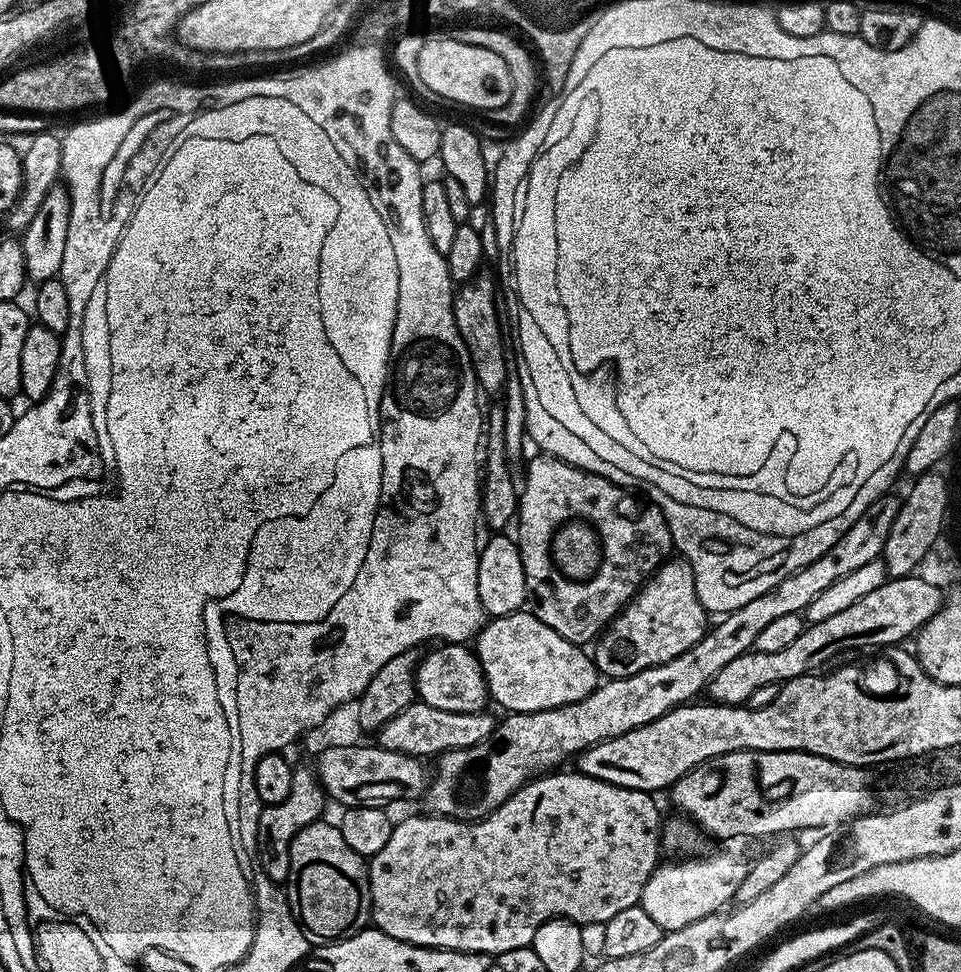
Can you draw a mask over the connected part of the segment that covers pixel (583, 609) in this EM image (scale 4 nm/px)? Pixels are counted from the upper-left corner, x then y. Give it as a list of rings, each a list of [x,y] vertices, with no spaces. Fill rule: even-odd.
[[[536,454],[524,472],[515,535],[526,574],[526,590],[531,603],[536,603],[536,617],[572,644],[584,646],[587,640],[595,641],[673,551],[672,535],[660,509],[643,508],[635,498],[629,489],[584,468],[575,468],[557,456]]]

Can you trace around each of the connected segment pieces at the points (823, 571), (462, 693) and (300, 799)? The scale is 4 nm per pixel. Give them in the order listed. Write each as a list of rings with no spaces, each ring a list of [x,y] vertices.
[[[885,494],[879,496],[863,514],[810,566],[798,570],[794,574],[787,576],[778,586],[774,586],[766,594],[758,594],[754,602],[746,602],[738,610],[727,613],[723,618],[717,619],[714,626],[709,627],[704,633],[704,637],[690,650],[678,654],[678,658],[670,658],[670,662],[662,662],[658,666],[650,666],[638,674],[629,676],[617,676],[615,678],[605,679],[597,683],[596,689],[586,698],[578,702],[570,702],[566,706],[558,706],[550,710],[541,712],[513,712],[505,715],[497,723],[495,730],[492,732],[491,739],[478,742],[476,746],[463,748],[462,750],[450,750],[442,752],[435,757],[436,772],[431,773],[430,783],[422,797],[422,803],[425,804],[427,811],[433,816],[446,816],[450,820],[481,820],[483,816],[489,816],[502,802],[506,802],[520,788],[523,788],[529,780],[547,773],[549,770],[556,770],[561,767],[563,760],[571,761],[580,755],[590,746],[598,742],[606,742],[610,738],[618,738],[618,734],[626,734],[635,728],[646,726],[662,714],[680,707],[697,699],[699,692],[703,693],[707,689],[708,683],[722,670],[722,666],[734,662],[742,654],[753,651],[759,632],[763,630],[770,622],[783,618],[785,614],[794,614],[795,612],[803,613],[804,608],[808,608],[827,588],[835,586],[839,580],[844,580],[847,576],[855,577],[870,562],[881,559],[884,555],[886,538],[890,534],[890,526],[894,526],[894,518],[898,518],[901,497],[899,495]]]
[[[441,643],[433,652],[425,651],[420,657],[420,665],[416,667],[416,694],[421,704],[429,704],[438,710],[450,710],[454,714],[466,714],[467,712],[483,712],[489,703],[488,687],[484,681],[484,675],[477,662],[475,653],[471,647],[462,644]]]
[[[297,767],[292,773],[292,785],[290,794],[277,804],[269,804],[261,807],[258,818],[258,830],[256,831],[256,859],[260,865],[261,872],[265,872],[272,883],[280,886],[287,881],[290,870],[290,846],[292,840],[308,824],[315,824],[321,819],[324,812],[326,797],[316,778],[316,773],[311,767]]]

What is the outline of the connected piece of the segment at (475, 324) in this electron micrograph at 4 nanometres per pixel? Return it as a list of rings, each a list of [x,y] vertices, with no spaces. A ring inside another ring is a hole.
[[[477,274],[473,276],[471,280],[463,281],[463,283],[461,283],[459,287],[455,289],[454,295],[452,297],[452,309],[454,310],[454,322],[458,326],[458,334],[462,338],[464,349],[466,349],[468,352],[468,362],[472,369],[472,374],[476,381],[477,389],[479,389],[481,393],[496,392],[496,394],[500,394],[504,391],[504,383],[506,382],[506,362],[508,361],[509,357],[506,355],[506,353],[504,353],[504,332],[502,329],[500,329],[500,314],[502,318],[502,312],[501,309],[500,312],[498,309],[496,309],[496,294],[498,298],[498,284],[495,279],[492,281],[490,277],[484,275],[485,274]]]

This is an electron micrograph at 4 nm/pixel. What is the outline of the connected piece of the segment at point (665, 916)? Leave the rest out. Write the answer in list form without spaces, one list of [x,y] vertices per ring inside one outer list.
[[[732,852],[708,855],[672,858],[667,861],[669,864],[657,863],[650,878],[646,878],[638,907],[646,910],[646,914],[650,914],[651,920],[658,922],[658,926],[666,934],[682,930],[682,926],[690,926],[690,922],[717,915],[721,910],[727,909],[735,899],[738,886],[748,873],[749,861]]]

